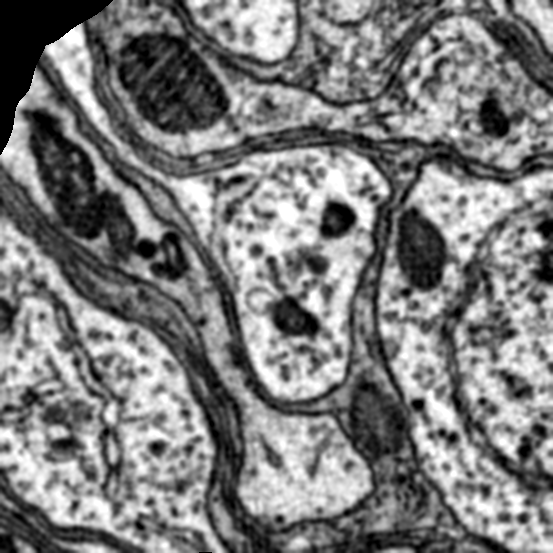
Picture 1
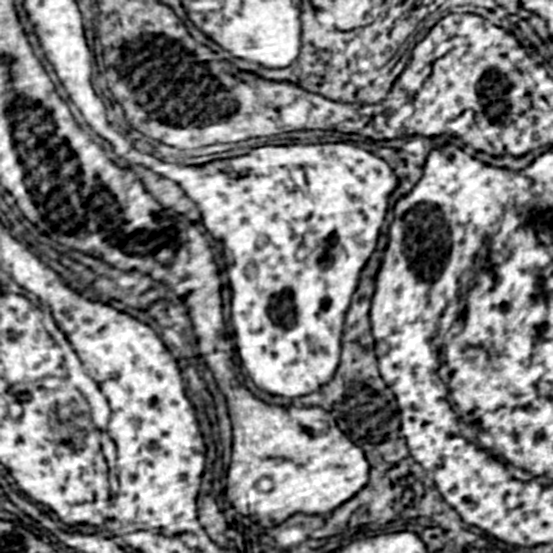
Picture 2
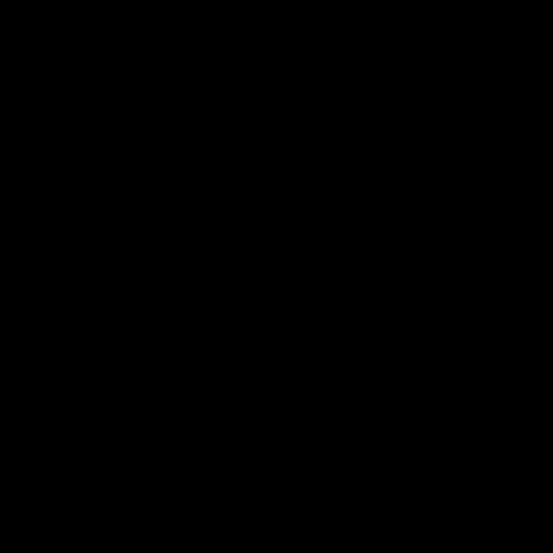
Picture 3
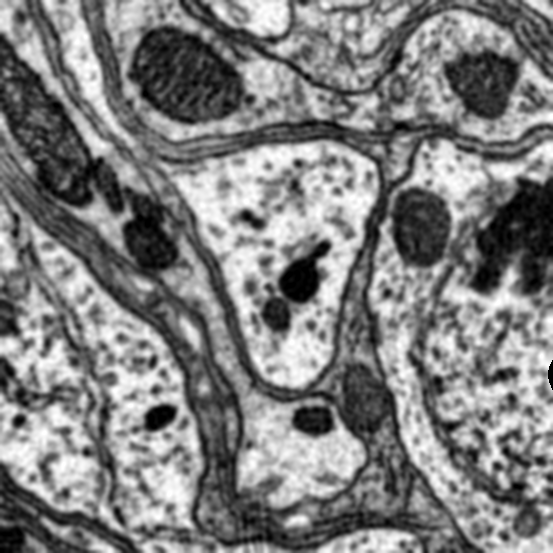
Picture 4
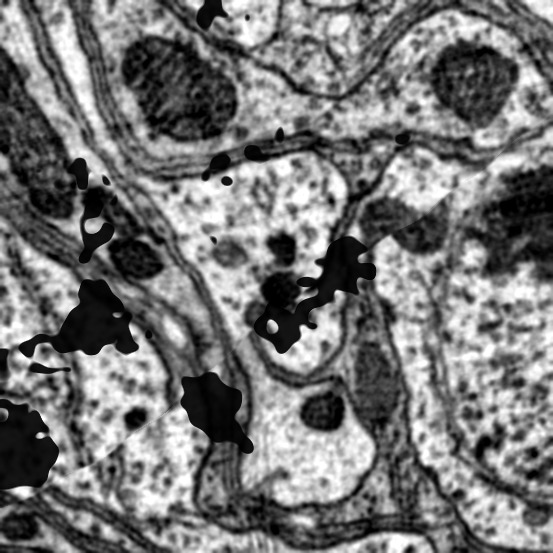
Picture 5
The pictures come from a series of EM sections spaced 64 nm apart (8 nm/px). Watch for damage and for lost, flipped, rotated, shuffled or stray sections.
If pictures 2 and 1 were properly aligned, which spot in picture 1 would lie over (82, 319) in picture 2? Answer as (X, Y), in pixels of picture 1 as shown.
(94, 321)

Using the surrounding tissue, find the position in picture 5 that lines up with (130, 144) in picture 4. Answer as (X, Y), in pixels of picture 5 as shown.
(115, 161)

